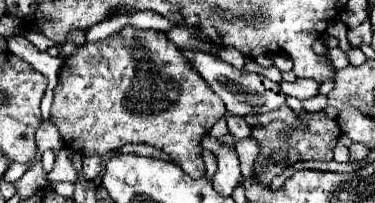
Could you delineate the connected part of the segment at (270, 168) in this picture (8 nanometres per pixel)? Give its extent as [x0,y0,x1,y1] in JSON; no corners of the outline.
[252,111,340,185]

